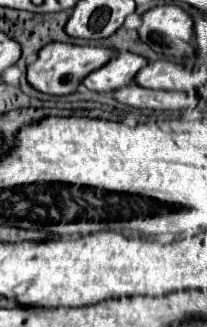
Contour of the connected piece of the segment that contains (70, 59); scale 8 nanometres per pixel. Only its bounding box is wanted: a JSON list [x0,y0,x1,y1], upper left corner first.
[27,42,115,94]

